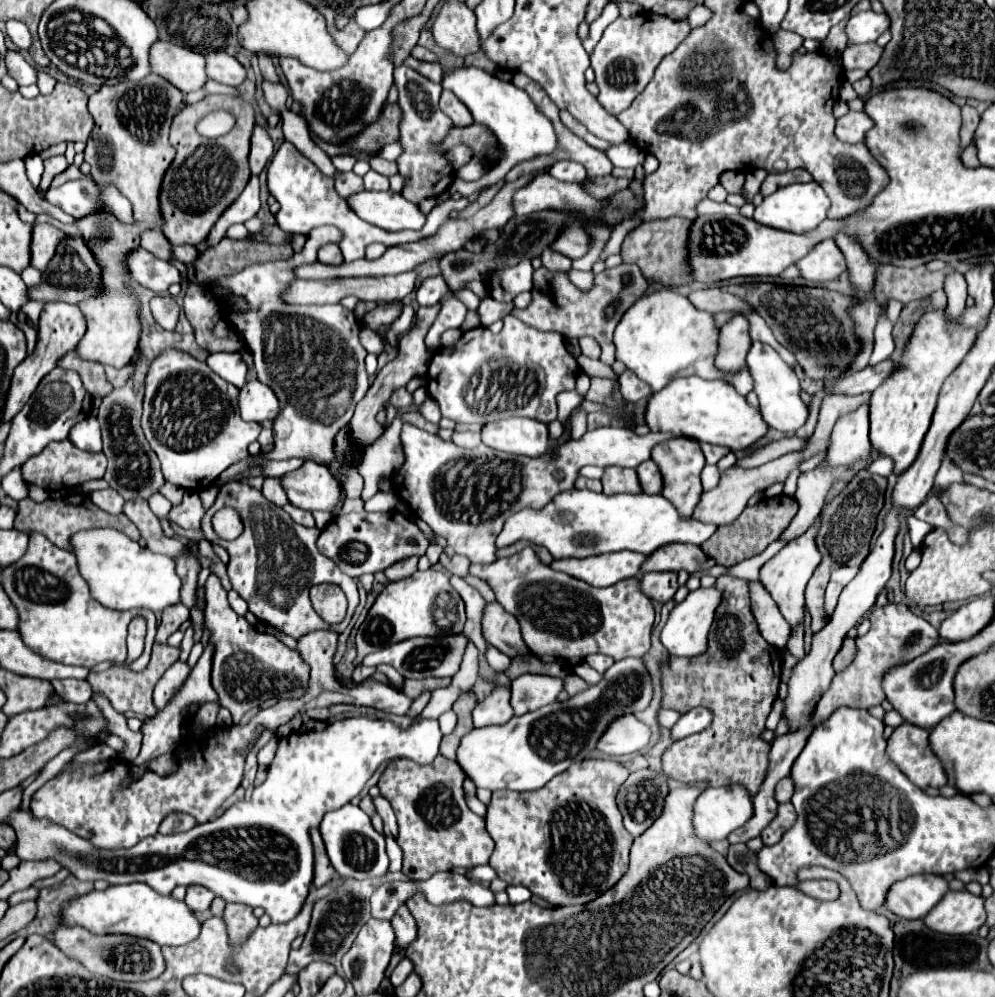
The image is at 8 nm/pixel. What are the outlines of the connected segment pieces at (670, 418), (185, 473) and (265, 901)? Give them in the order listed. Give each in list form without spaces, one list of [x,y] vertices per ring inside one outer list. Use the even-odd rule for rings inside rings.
[[[684,377],[684,379],[674,379],[664,387],[664,391],[658,391],[650,397],[648,409],[646,409],[646,423],[650,431],[668,431],[676,437],[690,437],[696,441],[706,441],[712,445],[724,445],[730,451],[744,451],[750,445],[754,445],[758,439],[762,439],[768,433],[768,425],[764,423],[760,411],[752,407],[744,395],[736,393],[734,387],[726,381],[704,381],[700,377]]]
[[[166,349],[160,357],[154,359],[146,377],[142,429],[162,463],[162,473],[168,483],[192,491],[204,491],[218,479],[224,469],[248,457],[248,445],[258,439],[260,423],[246,423],[240,419],[240,415],[236,415],[238,393],[240,391],[234,385],[224,381],[206,363],[190,357],[188,353]]]
[[[350,717],[340,719],[328,725],[324,731],[306,731],[306,733],[290,733],[288,737],[280,737],[278,751],[268,767],[268,775],[262,785],[258,785],[250,797],[250,801],[234,803],[222,817],[208,821],[204,825],[196,825],[184,833],[162,835],[156,833],[154,837],[146,837],[138,845],[130,849],[116,849],[116,851],[102,851],[94,849],[86,839],[66,831],[60,825],[54,825],[46,819],[32,819],[30,811],[14,811],[8,819],[8,825],[16,829],[18,845],[16,855],[22,861],[36,861],[36,859],[56,859],[62,867],[70,869],[72,875],[84,881],[104,879],[110,885],[118,883],[134,883],[142,881],[156,889],[162,895],[172,893],[178,885],[204,885],[214,891],[218,897],[230,903],[244,903],[250,907],[262,907],[270,917],[272,923],[286,923],[304,905],[304,899],[310,891],[312,877],[314,877],[314,849],[310,839],[310,829],[318,827],[324,813],[340,809],[342,805],[350,803],[374,771],[384,763],[396,759],[412,759],[420,765],[428,765],[440,753],[442,731],[436,719],[420,719],[410,727],[402,729],[388,719],[368,719],[368,717]]]

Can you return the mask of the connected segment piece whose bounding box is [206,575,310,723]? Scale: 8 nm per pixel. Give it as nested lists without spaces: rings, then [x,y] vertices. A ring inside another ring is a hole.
[[[216,575],[206,581],[206,629],[210,631],[208,643],[214,647],[212,657],[212,687],[220,703],[232,713],[232,721],[240,719],[256,705],[276,697],[300,697],[308,685],[310,667],[298,651],[288,649],[280,639],[270,633],[256,631],[244,617],[236,615],[228,603],[226,589]]]

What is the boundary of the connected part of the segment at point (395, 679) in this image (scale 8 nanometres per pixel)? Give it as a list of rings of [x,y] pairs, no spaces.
[[[378,665],[376,667],[380,673],[384,673],[390,681],[392,681],[392,687],[400,687],[402,685],[402,681],[404,681],[404,677],[392,667],[392,665]]]

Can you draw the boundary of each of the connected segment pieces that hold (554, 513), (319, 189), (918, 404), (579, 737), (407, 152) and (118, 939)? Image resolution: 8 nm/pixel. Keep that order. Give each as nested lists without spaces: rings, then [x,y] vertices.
[[[572,489],[556,495],[542,511],[524,509],[512,515],[496,539],[498,547],[512,545],[520,539],[544,545],[554,559],[592,557],[616,551],[638,551],[652,555],[658,547],[670,543],[702,545],[716,531],[714,523],[700,523],[692,517],[678,515],[676,507],[662,495],[604,495],[588,489]]]
[[[284,141],[282,147],[272,157],[272,163],[268,167],[268,189],[274,195],[274,199],[280,203],[280,211],[276,213],[276,223],[282,231],[296,231],[296,233],[306,235],[320,225],[334,225],[342,233],[338,247],[344,255],[344,261],[362,259],[364,251],[370,243],[382,243],[386,247],[394,247],[394,245],[410,243],[420,237],[432,235],[446,221],[451,211],[462,211],[470,204],[464,197],[458,200],[450,198],[431,210],[426,216],[426,224],[422,231],[396,231],[396,233],[384,231],[384,229],[364,223],[360,217],[356,217],[356,213],[352,209],[348,209],[348,203],[336,193],[334,181],[320,175],[316,165],[312,161],[308,161],[304,155],[300,155],[300,151],[296,151],[296,147],[292,147],[292,143],[288,143],[288,141]]]
[[[930,311],[922,315],[906,345],[900,369],[872,393],[870,443],[882,457],[890,457],[894,461],[894,475],[902,475],[902,471],[916,461],[936,409],[942,383],[968,355],[974,339],[976,329],[964,331],[960,325],[946,329],[944,311]]]
[[[642,657],[614,661],[602,681],[566,701],[554,701],[522,717],[512,717],[504,725],[472,729],[458,747],[458,763],[464,773],[486,789],[536,791],[570,765],[586,759],[594,749],[604,727],[622,715],[644,711],[652,701],[652,677]]]
[[[400,65],[394,69],[394,85],[398,87],[398,105],[402,107],[402,123],[400,123],[400,141],[404,145],[404,153],[398,157],[398,171],[400,175],[406,175],[406,187],[402,195],[418,203],[424,197],[436,197],[440,195],[454,179],[452,167],[448,167],[446,153],[436,153],[434,145],[446,135],[446,131],[452,127],[452,121],[440,111],[438,99],[442,93],[442,85],[432,83],[430,79],[424,79],[418,71],[412,71],[406,65]]]
[[[60,923],[52,931],[52,943],[56,943],[56,947],[60,947],[60,951],[64,951],[68,957],[76,959],[78,963],[84,963],[88,971],[118,981],[148,981],[158,977],[166,969],[164,957],[160,953],[160,945],[132,935],[92,935],[84,927],[78,925],[70,927]]]

